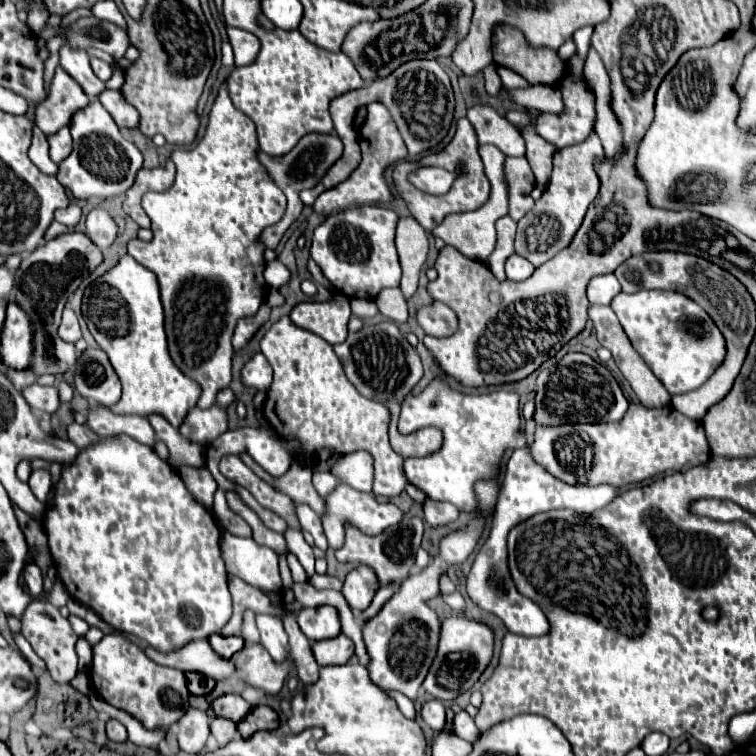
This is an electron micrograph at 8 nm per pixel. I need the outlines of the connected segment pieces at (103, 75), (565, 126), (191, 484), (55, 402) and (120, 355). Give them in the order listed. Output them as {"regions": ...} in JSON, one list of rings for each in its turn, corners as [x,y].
{"regions":[[[[91,58],[91,68],[93,68],[93,72],[99,76],[99,80],[103,80],[103,82],[107,82],[109,78],[111,78],[111,68],[109,68],[109,64],[105,64],[103,60],[99,60],[99,58]]],[[[569,76],[561,82],[559,86],[561,94],[563,94],[563,102],[565,102],[565,110],[555,116],[555,114],[541,114],[535,122],[535,128],[537,128],[537,134],[543,136],[545,140],[553,142],[557,148],[563,148],[563,146],[571,146],[571,144],[577,144],[581,140],[585,140],[585,136],[593,130],[593,122],[595,122],[595,94],[591,92],[589,84],[583,80],[583,78],[575,78],[575,76]]],[[[185,466],[181,468],[181,478],[197,502],[201,502],[205,508],[213,506],[213,494],[217,490],[217,484],[205,466],[201,468]]],[[[31,384],[23,388],[23,398],[33,410],[53,414],[59,406],[59,396],[57,396],[57,386],[41,386],[41,384]]],[[[129,254],[121,256],[117,266],[97,278],[83,294],[83,320],[89,332],[107,352],[117,376],[123,382],[121,400],[111,406],[117,414],[159,414],[167,418],[173,428],[179,428],[189,408],[197,404],[199,386],[171,362],[167,352],[167,336],[163,330],[163,306],[159,298],[157,276],[133,260]]]]}

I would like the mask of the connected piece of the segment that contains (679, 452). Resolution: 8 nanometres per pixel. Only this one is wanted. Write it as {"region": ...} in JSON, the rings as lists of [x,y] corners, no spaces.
{"region":[[[631,404],[625,418],[621,422],[599,422],[599,424],[563,424],[563,426],[545,426],[543,430],[537,428],[535,432],[535,440],[533,444],[529,446],[529,454],[533,456],[533,460],[537,464],[541,464],[543,468],[547,468],[549,474],[553,474],[555,478],[563,480],[565,484],[613,484],[613,486],[627,486],[627,484],[633,484],[633,482],[641,482],[641,480],[647,480],[647,478],[653,478],[665,470],[673,470],[673,472],[685,472],[687,468],[695,468],[695,466],[701,466],[709,460],[709,444],[707,444],[707,436],[705,436],[705,430],[703,430],[703,424],[699,420],[689,420],[687,416],[683,416],[681,412],[677,412],[673,406],[665,406],[665,408],[645,408],[643,404]]]}

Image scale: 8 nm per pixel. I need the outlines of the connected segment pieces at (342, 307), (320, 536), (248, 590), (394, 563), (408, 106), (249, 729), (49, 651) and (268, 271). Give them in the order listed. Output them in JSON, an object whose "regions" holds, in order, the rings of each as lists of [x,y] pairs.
{"regions":[[[[337,296],[333,302],[297,304],[289,316],[297,326],[321,336],[329,344],[341,344],[347,338],[351,310],[347,296]]],[[[297,504],[297,516],[299,516],[301,528],[307,530],[307,532],[311,532],[311,536],[315,540],[315,546],[326,551],[328,549],[328,542],[325,534],[323,534],[321,518],[309,506],[305,506],[305,504]]],[[[229,576],[228,587],[233,596],[233,616],[223,626],[223,630],[221,630],[223,636],[241,634],[245,610],[253,610],[255,614],[273,614],[277,618],[283,618],[285,614],[297,614],[303,608],[297,600],[291,604],[287,604],[283,600],[281,600],[281,604],[273,604],[265,592],[261,592],[259,588],[253,588],[251,584],[247,584],[237,576]]],[[[405,518],[399,526],[391,526],[377,536],[365,536],[361,530],[347,530],[343,548],[335,550],[339,562],[361,562],[371,566],[377,572],[377,578],[383,586],[387,584],[401,584],[407,576],[411,566],[415,564],[415,554],[421,546],[423,536],[423,522],[421,518]]],[[[409,60],[399,70],[389,74],[387,78],[377,78],[375,82],[371,82],[371,84],[359,88],[359,90],[351,90],[351,92],[335,98],[331,102],[329,112],[331,112],[331,118],[333,118],[333,124],[335,124],[335,132],[339,134],[345,150],[343,150],[343,156],[337,160],[337,164],[333,164],[333,168],[329,168],[325,178],[315,188],[301,192],[301,200],[307,206],[311,206],[321,192],[325,192],[325,190],[341,184],[343,180],[347,180],[353,174],[353,170],[360,164],[359,136],[353,130],[353,118],[355,118],[355,112],[361,106],[367,106],[373,100],[377,100],[377,102],[381,102],[389,108],[389,112],[391,112],[395,124],[399,126],[399,132],[401,132],[409,152],[427,152],[433,146],[437,146],[447,136],[449,126],[453,122],[453,90],[451,90],[451,84],[449,84],[449,76],[437,64],[437,60]]],[[[257,706],[245,716],[245,720],[237,722],[237,730],[243,738],[249,738],[261,730],[275,730],[277,726],[279,726],[277,712],[269,706]]],[[[33,600],[29,604],[29,608],[25,608],[25,616],[21,616],[21,634],[33,646],[35,654],[45,660],[47,670],[51,672],[55,682],[65,684],[77,674],[75,644],[77,644],[79,636],[73,632],[69,620],[63,618],[55,606],[51,606],[49,602],[43,602],[43,600]]],[[[273,260],[273,262],[266,264],[263,278],[265,278],[265,282],[267,282],[269,288],[277,290],[279,286],[283,286],[283,284],[289,282],[289,270],[279,260]]]]}

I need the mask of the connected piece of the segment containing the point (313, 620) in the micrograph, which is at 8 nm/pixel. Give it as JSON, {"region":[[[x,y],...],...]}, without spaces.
{"region":[[[319,606],[319,608],[303,608],[297,614],[297,622],[301,632],[311,640],[325,640],[335,638],[341,630],[337,610],[331,606]]]}

